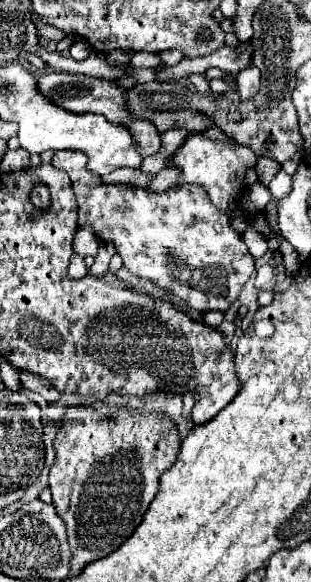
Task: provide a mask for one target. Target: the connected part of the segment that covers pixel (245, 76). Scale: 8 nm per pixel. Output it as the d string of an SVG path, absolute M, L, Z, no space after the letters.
M249 66L237 74L237 92L241 100L251 100L259 92L259 78L261 74L255 66Z

